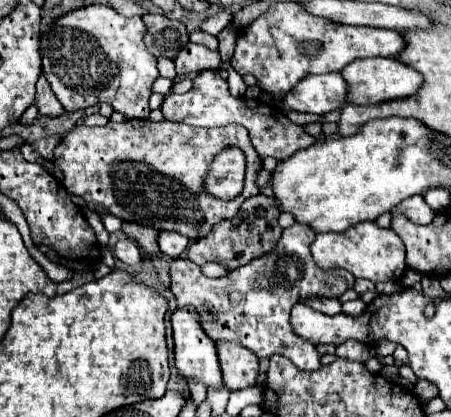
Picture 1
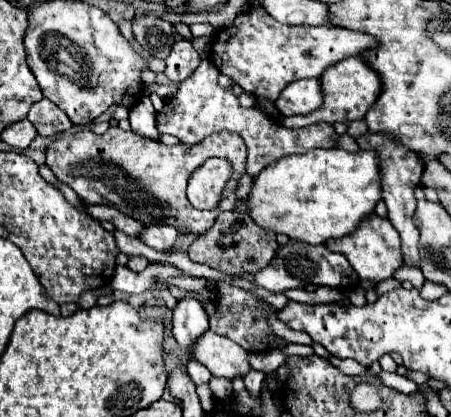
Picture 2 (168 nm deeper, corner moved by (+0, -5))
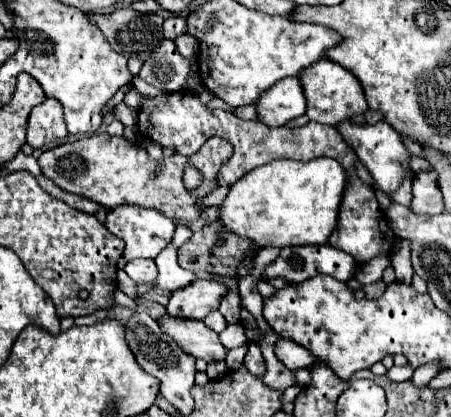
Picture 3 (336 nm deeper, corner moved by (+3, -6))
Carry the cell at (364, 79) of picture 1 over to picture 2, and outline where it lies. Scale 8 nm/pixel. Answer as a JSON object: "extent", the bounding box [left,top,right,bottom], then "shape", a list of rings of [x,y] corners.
{"extent":[284,59,382,129],"shape":[[[342,59],[342,63],[336,63],[322,75],[322,93],[326,95],[326,105],[322,105],[322,111],[314,111],[310,115],[298,115],[298,117],[284,117],[284,127],[298,129],[314,123],[350,123],[356,119],[364,119],[366,111],[376,103],[376,99],[382,93],[382,79],[380,75],[364,61],[364,59]]]}

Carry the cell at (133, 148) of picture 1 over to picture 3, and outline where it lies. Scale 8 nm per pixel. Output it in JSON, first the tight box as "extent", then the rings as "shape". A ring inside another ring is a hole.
{"extent":[39,134,233,222],"shape":[[[93,134],[89,138],[81,138],[71,144],[61,144],[53,150],[43,152],[39,158],[39,166],[41,172],[65,192],[81,194],[87,200],[93,200],[107,210],[123,204],[135,204],[143,208],[155,208],[175,222],[193,222],[201,216],[201,208],[197,208],[195,204],[213,188],[217,188],[215,176],[221,164],[225,164],[227,158],[231,158],[231,152],[233,148],[231,144],[227,144],[227,140],[211,138],[199,148],[199,152],[195,152],[189,158],[181,154],[163,158],[161,174],[153,176],[157,162],[141,146],[119,136]],[[187,164],[199,168],[201,172],[203,182],[197,186],[197,190],[187,190],[183,184],[183,174]]]}

